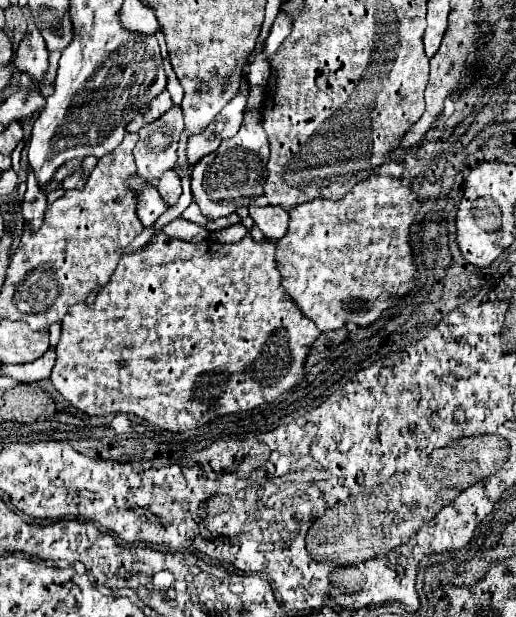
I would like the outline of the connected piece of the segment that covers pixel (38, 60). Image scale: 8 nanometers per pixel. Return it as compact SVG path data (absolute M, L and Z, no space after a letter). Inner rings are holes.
M29 23L29 29L27 29L27 35L21 39L19 47L17 47L17 67L25 73L29 73L35 81L41 79L41 75L47 71L47 47L45 47L45 41L39 33L39 29Z

